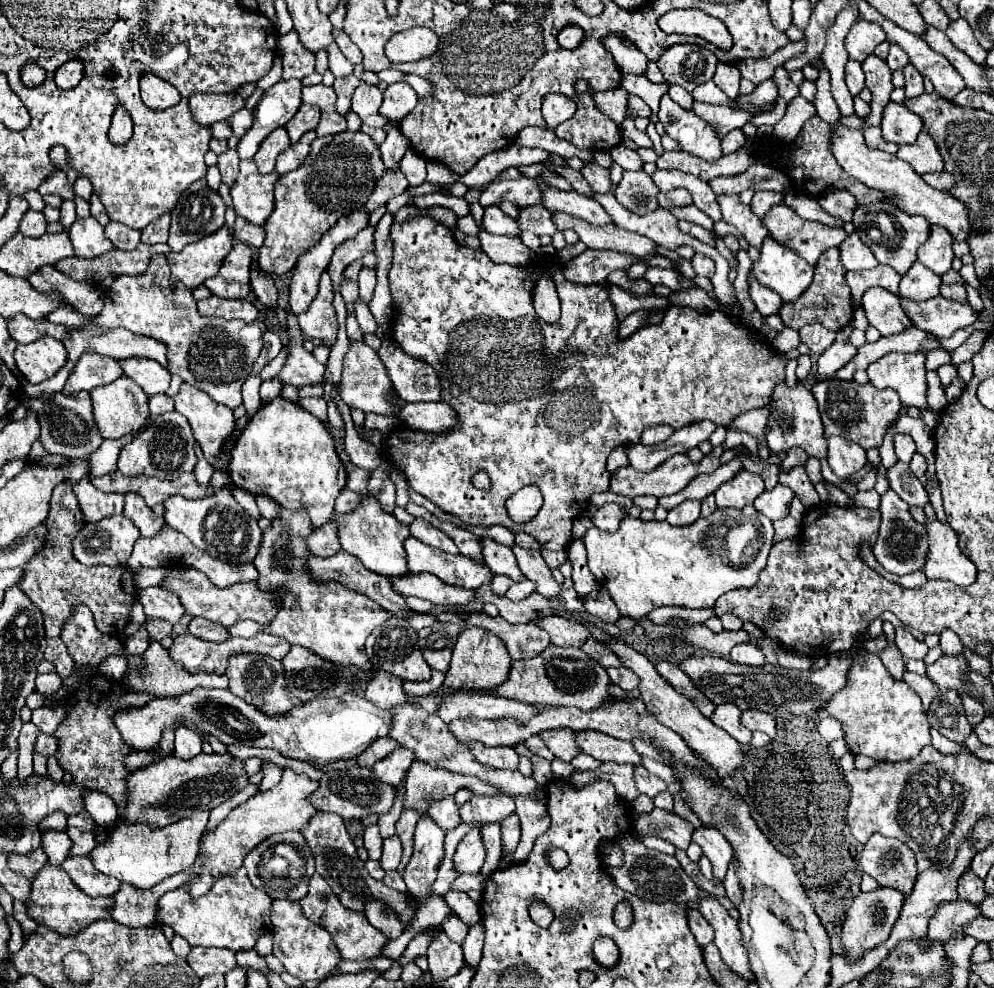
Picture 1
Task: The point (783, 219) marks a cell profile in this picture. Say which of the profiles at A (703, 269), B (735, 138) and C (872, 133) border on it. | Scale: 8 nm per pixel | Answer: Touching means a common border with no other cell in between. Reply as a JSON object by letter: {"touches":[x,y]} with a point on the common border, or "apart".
{"A":"apart","B":"apart","C":"apart"}

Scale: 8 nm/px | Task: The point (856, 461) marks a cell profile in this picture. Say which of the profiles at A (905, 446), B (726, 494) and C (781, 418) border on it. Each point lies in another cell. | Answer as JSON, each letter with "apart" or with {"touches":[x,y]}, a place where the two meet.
{"A":"apart","B":"apart","C":{"touches":[826,449]}}

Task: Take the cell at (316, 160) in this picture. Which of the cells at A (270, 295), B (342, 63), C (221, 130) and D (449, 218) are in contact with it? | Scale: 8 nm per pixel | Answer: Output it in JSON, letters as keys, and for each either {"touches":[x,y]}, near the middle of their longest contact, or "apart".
{"A":{"touches":[266,273]},"B":"apart","C":"apart","D":"apart"}

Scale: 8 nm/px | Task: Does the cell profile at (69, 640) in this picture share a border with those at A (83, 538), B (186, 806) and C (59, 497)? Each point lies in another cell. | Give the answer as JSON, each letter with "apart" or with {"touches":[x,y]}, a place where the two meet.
{"A":"apart","B":{"touches":[126,796]},"C":{"touches":[95,626]}}

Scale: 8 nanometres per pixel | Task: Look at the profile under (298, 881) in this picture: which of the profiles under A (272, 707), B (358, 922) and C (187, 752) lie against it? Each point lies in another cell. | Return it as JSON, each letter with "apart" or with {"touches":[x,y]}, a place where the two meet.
{"A":"apart","B":{"touches":[307,887]},"C":"apart"}

